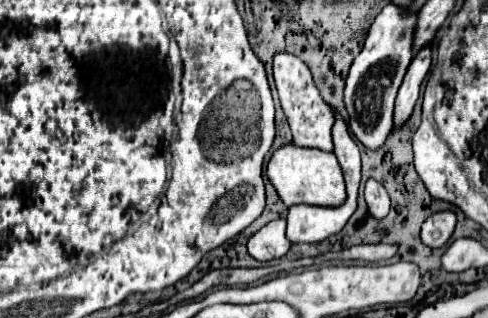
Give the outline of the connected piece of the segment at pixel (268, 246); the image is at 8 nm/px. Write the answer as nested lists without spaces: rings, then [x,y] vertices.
[[[286,220],[268,222],[248,240],[248,252],[260,262],[268,262],[272,258],[280,258],[290,250],[290,242],[286,240]]]

